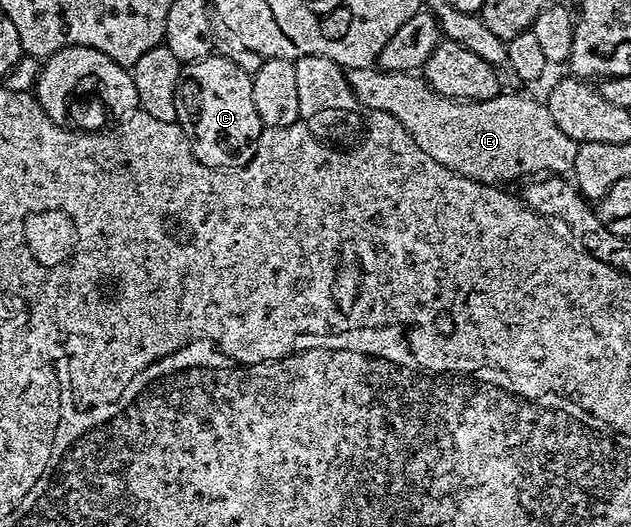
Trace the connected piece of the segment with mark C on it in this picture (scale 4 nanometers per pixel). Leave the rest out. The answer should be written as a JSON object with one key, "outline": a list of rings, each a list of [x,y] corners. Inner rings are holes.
{"outline":[[[211,53],[203,59],[197,59],[185,64],[180,71],[185,80],[184,87],[194,91],[194,139],[198,142],[197,150],[203,156],[211,155],[211,160],[222,161],[229,151],[251,142],[259,134],[258,115],[252,105],[251,76],[240,69],[230,59],[223,55]],[[187,79],[187,83],[186,83]],[[206,154],[206,155],[205,155]]]}

